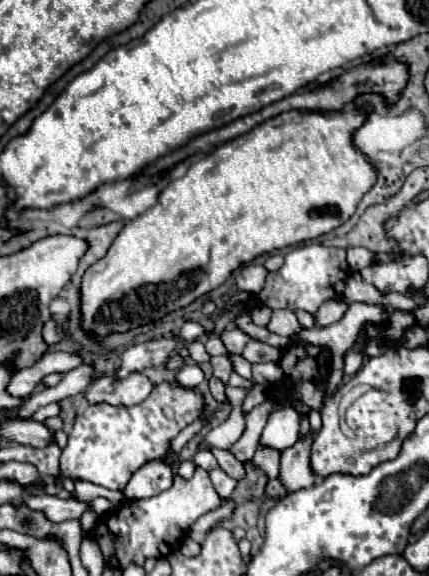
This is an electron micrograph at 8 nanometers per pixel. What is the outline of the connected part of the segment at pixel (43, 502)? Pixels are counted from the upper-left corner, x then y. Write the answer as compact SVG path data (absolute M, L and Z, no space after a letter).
M35 492L35 494L27 496L21 504L27 504L27 508L35 508L35 510L43 512L43 516L47 516L47 520L51 520L53 524L81 516L81 502L75 498L61 500L57 496L47 496L43 492Z

